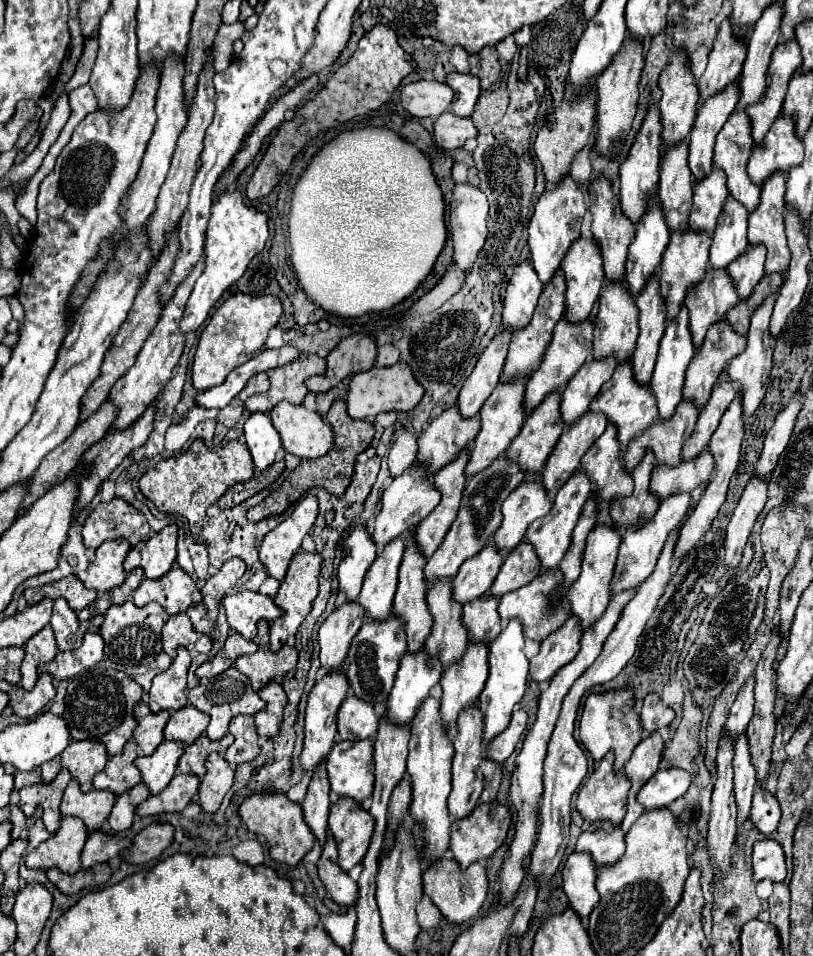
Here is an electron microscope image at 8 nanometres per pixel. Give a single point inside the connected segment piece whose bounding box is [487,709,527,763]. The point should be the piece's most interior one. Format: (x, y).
(504, 745)

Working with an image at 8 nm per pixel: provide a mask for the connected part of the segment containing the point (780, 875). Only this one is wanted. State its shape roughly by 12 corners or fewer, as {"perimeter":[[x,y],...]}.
{"perimeter":[[765,839],[755,843],[755,881],[785,881],[783,847]]}

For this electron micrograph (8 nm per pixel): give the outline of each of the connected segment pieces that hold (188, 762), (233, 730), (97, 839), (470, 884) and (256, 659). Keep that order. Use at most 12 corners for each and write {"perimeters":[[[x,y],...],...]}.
{"perimeters":[[[201,735],[185,747],[179,771],[203,777],[213,747]],[[251,715],[233,717],[235,743],[225,753],[231,767],[261,753]],[[103,831],[89,835],[81,867],[89,869],[119,857],[115,837]],[[441,859],[423,873],[423,893],[461,925],[479,913],[485,867]],[[259,621],[259,649],[235,667],[255,691],[297,665],[297,649],[269,649],[269,623]]]}

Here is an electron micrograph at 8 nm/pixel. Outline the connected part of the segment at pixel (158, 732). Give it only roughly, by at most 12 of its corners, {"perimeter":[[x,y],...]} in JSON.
{"perimeter":[[137,703],[133,739],[143,755],[163,743],[167,711],[151,713]]}

